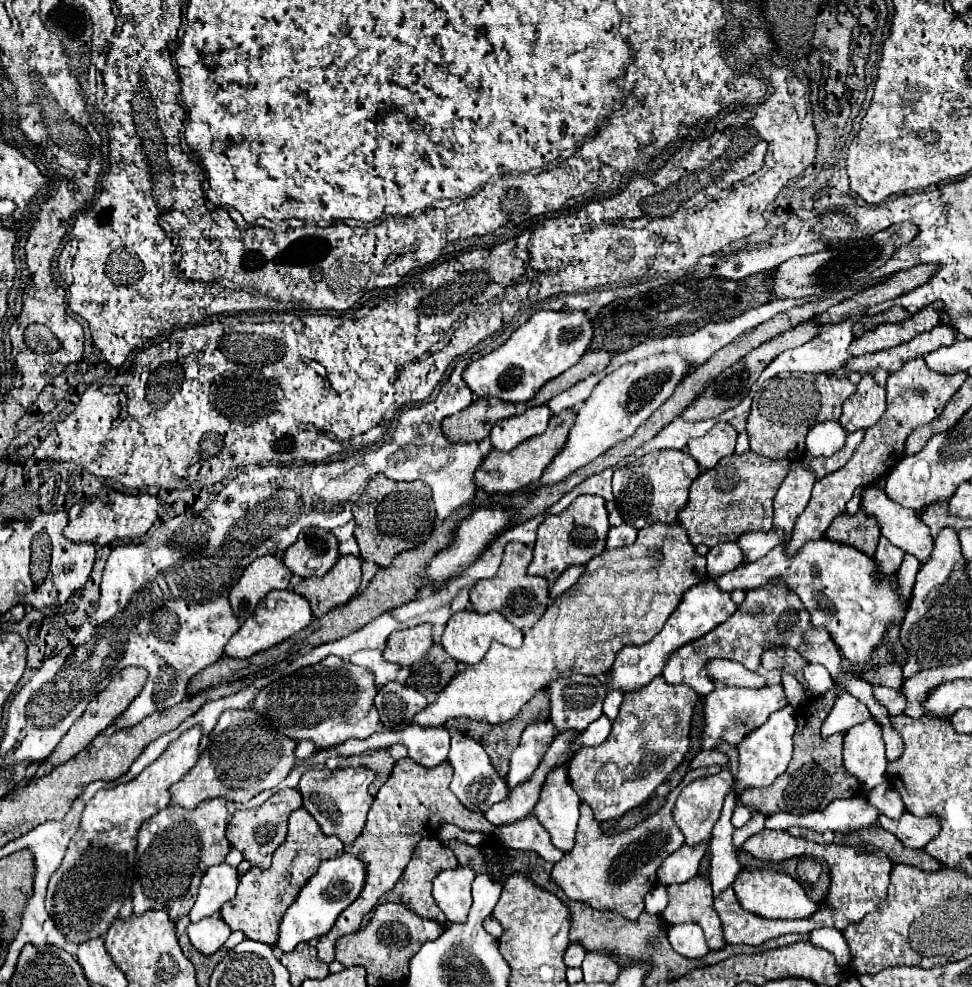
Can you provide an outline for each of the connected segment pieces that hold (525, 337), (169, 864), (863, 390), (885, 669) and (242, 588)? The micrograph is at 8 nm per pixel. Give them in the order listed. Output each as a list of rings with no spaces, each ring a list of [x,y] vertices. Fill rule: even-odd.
[[[540,310],[536,314],[532,314],[532,318],[522,324],[518,330],[512,332],[512,336],[500,346],[496,348],[494,352],[470,362],[466,366],[466,370],[462,372],[462,380],[464,384],[480,398],[486,398],[486,396],[496,396],[500,400],[506,400],[506,402],[528,402],[532,400],[538,390],[552,378],[560,376],[564,370],[572,368],[574,364],[578,364],[578,360],[584,356],[584,352],[588,350],[590,342],[592,342],[592,336],[594,336],[594,324],[592,320],[586,318],[586,312],[584,310]]]
[[[224,798],[200,802],[194,810],[184,810],[176,804],[166,806],[158,814],[154,814],[148,822],[142,824],[138,832],[138,878],[132,886],[132,904],[134,914],[144,914],[146,910],[168,908],[172,912],[172,920],[176,922],[196,902],[198,886],[202,874],[214,866],[224,862],[230,844],[226,840],[228,826],[228,808]]]
[[[864,374],[856,392],[844,402],[840,424],[846,432],[866,430],[874,426],[886,410],[886,390],[880,388],[870,374]]]
[[[884,664],[876,672],[860,674],[860,678],[870,682],[870,684],[888,686],[888,688],[894,688],[894,690],[902,688],[902,668],[898,664]]]
[[[260,556],[248,566],[230,590],[230,604],[240,622],[244,622],[270,590],[284,590],[292,578],[292,572],[278,556]]]

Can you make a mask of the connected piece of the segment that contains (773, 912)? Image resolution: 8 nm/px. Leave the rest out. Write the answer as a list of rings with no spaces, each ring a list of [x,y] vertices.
[[[764,868],[764,870],[742,870],[734,882],[734,892],[738,902],[744,910],[772,920],[794,920],[794,918],[808,918],[816,912],[818,904],[812,902],[804,888],[788,874]]]

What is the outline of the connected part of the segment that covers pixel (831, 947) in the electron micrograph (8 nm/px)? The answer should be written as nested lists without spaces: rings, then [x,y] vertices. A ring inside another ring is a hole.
[[[820,928],[816,932],[810,932],[810,942],[832,952],[836,956],[836,964],[840,970],[850,966],[852,958],[850,958],[850,950],[842,932],[836,932],[834,928]]]

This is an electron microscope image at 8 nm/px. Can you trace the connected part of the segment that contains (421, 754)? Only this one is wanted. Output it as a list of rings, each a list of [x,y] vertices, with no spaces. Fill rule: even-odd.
[[[408,726],[404,730],[386,730],[386,732],[376,732],[372,734],[370,738],[366,740],[348,740],[344,744],[340,744],[340,748],[330,748],[330,750],[320,750],[316,756],[308,758],[308,760],[298,760],[298,764],[304,764],[304,766],[316,766],[316,764],[324,764],[326,756],[328,754],[338,754],[338,756],[354,756],[354,754],[360,754],[360,752],[366,752],[366,750],[374,750],[374,748],[388,748],[392,744],[404,744],[410,752],[410,758],[426,768],[434,768],[434,766],[440,766],[444,762],[448,762],[448,750],[450,750],[450,734],[444,726],[440,728],[420,728],[420,726]]]

